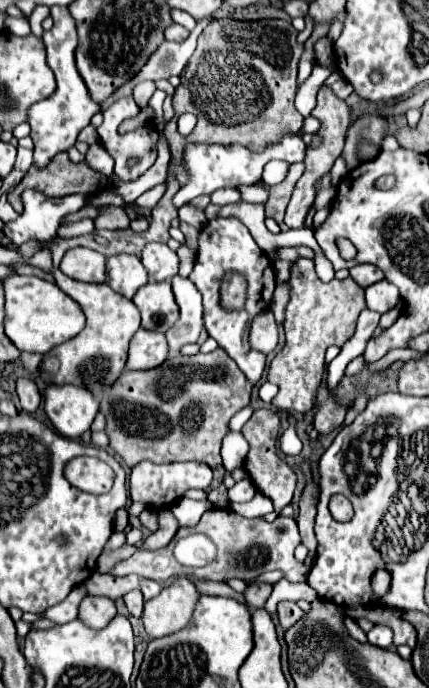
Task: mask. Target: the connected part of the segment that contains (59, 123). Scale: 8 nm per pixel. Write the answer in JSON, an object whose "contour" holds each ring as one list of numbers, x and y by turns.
{"contour":[[53,6,51,18,55,20,55,24,49,32,43,32,43,42,47,48,47,64,57,78,57,90,49,98,33,104,29,108,29,120,27,120,31,126,31,138,33,138,33,166,37,168,45,168,55,154,69,150,75,144,77,134,89,124,91,116,101,112,101,106,93,102,85,82,81,80,75,68,77,32,75,32,73,16,69,14,65,6]]}

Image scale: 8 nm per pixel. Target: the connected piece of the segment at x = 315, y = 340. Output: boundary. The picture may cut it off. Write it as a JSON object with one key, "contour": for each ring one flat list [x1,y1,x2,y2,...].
{"contour":[[301,258,291,266,291,300,287,304,285,312,285,334,287,342,283,350,271,360,267,380,279,386,277,396,271,400,271,404,277,410,287,412,309,412,315,406,315,394,317,386,323,380,325,374,325,352,329,346,343,346,353,334,357,316,365,308,365,296,363,288,351,280,331,280,321,282,313,260]]}

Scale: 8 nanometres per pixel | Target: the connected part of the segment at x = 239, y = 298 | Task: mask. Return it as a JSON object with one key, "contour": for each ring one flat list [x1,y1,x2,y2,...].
{"contour":[[229,272,221,280,221,306,225,306,227,310,241,310,245,306,245,290,245,278,237,272]]}

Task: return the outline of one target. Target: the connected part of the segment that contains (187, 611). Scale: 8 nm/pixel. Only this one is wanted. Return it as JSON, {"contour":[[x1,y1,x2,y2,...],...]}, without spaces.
{"contour":[[177,578,155,598,147,600,141,620,149,638,161,638,185,628,197,598,195,584,189,578]]}

